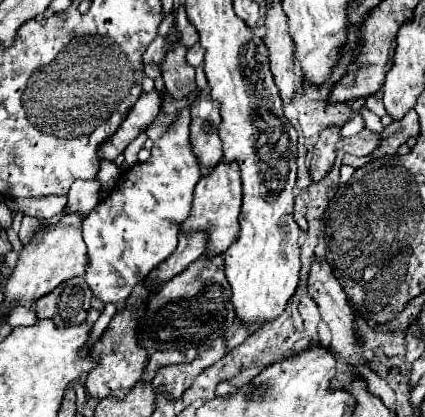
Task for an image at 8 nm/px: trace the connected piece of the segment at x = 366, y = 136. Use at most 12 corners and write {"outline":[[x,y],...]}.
{"outline":[[364,129],[342,139],[340,147],[350,155],[370,155],[380,135]]}

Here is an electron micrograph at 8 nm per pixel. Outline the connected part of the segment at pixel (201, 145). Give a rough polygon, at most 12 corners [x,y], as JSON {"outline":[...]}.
{"outline":[[198,95],[190,143],[208,175],[222,159],[218,103]]}

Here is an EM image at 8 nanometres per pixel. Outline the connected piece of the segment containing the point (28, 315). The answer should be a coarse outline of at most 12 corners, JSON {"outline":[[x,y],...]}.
{"outline":[[14,307],[8,315],[10,327],[32,325],[36,321],[34,307]]}

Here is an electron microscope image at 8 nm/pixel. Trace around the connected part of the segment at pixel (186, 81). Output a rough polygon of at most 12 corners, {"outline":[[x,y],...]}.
{"outline":[[176,45],[160,65],[166,93],[174,101],[196,89],[194,69],[182,63]]}

